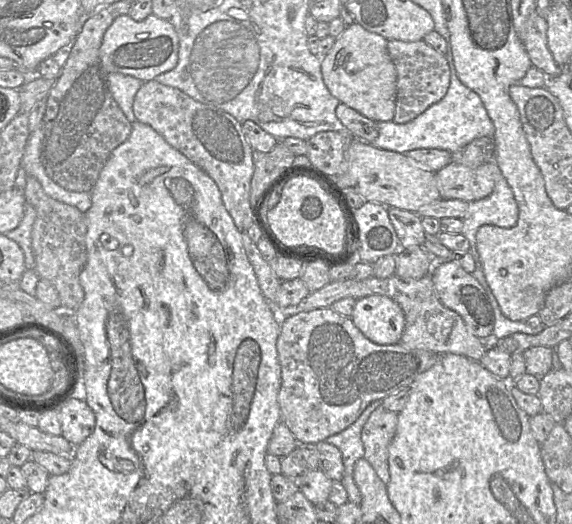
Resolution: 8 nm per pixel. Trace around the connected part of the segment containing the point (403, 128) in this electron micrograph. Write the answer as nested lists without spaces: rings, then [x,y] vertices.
[[[446,44],[445,58],[450,69],[450,84],[445,96],[405,124],[397,124],[393,121],[377,123],[379,134],[371,143],[373,146],[400,154],[416,149],[441,149],[452,154],[476,138],[493,138],[495,128],[483,102],[477,93],[463,85],[457,77],[452,47],[448,44]]]

